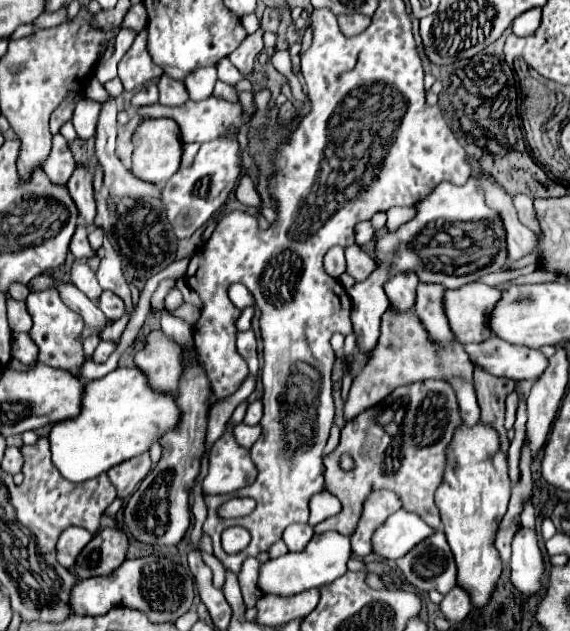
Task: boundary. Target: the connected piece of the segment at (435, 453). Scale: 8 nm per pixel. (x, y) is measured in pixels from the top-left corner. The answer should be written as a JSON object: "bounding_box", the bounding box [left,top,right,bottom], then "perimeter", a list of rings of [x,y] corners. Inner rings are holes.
{"bounding_box":[314,380,462,534],"perimeter":[[[426,380],[400,386],[376,406],[370,406],[354,420],[348,420],[342,428],[340,444],[332,454],[324,456],[326,486],[328,492],[332,492],[342,502],[342,510],[340,514],[314,526],[314,532],[322,534],[328,530],[336,530],[340,534],[352,534],[368,494],[372,494],[376,488],[394,490],[394,494],[400,496],[406,512],[416,512],[432,528],[440,528],[440,516],[434,504],[434,490],[440,484],[446,466],[444,454],[446,446],[454,434],[454,428],[460,422],[462,418],[458,414],[454,390],[444,380]],[[418,424],[420,424],[420,444],[416,444]],[[344,452],[348,452],[356,462],[354,470],[350,472],[344,472],[338,466],[338,458]],[[378,452],[380,452],[380,468],[378,468]]]}

